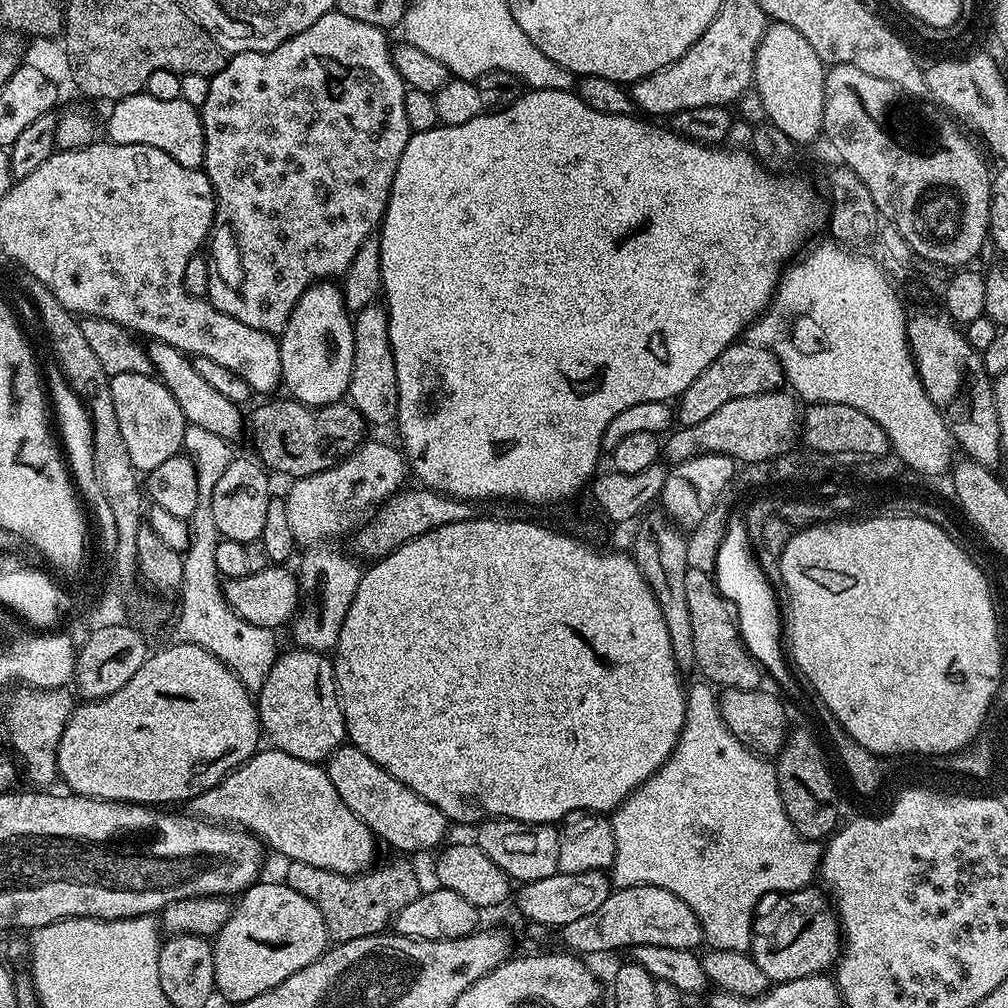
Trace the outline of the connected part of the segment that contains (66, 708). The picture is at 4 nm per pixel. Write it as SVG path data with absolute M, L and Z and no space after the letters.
M20 686L13 689L6 704L4 720L8 736L13 748L18 752L17 757L26 772L27 778L36 788L44 788L56 782L57 750L61 741L66 722L72 716L72 709L76 702L72 700L73 691L69 687L63 688L29 688Z

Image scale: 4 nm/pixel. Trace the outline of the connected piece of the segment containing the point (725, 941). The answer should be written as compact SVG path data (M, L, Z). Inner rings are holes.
M699 682L687 689L686 714L684 715L684 729L680 731L678 742L670 754L670 758L645 784L639 784L623 802L619 808L611 813L612 829L614 830L614 846L616 853L612 859L610 876L613 888L624 888L627 884L638 886L662 886L662 890L670 890L670 894L678 894L694 914L698 914L698 922L702 922L704 939L712 948L722 950L738 950L748 952L752 947L752 917L758 911L759 902L763 896L771 897L773 894L797 892L800 888L809 887L817 875L822 855L822 848L817 841L806 840L800 836L790 822L786 810L782 806L782 798L778 794L778 778L776 769L765 757L747 748L722 722L720 713L720 698L717 689L707 682Z

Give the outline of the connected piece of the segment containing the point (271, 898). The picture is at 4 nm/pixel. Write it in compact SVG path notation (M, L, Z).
M257 882L245 888L237 900L240 901L235 901L232 912L226 918L226 924L211 941L211 945L216 992L233 1000L233 1005L239 1006L242 1002L278 986L290 974L313 964L329 947L330 937L326 922L322 922L322 914L318 914L318 906L314 906L310 898L302 898L302 894L298 894L298 890L294 890L286 882Z

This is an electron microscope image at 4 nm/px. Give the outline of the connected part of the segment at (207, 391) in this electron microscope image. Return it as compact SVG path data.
M159 342L149 343L147 349L153 373L166 385L170 394L174 394L174 402L178 402L185 421L194 426L202 426L203 429L210 430L211 433L226 441L236 442L240 431L243 428L245 431L246 428L245 413L244 416L240 413L241 405L226 398L221 391L214 390L214 386L210 386L210 382L206 382L202 374L198 374L195 363L190 359L188 353L180 352L174 346Z

